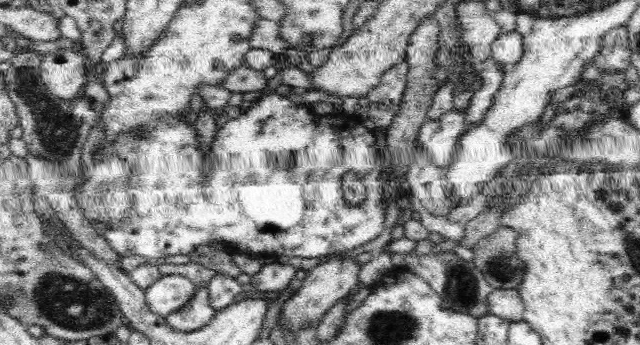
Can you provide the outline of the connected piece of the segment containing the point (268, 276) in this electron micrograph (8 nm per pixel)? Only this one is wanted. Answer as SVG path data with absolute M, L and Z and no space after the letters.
M288 263L264 264L260 273L251 276L250 283L256 291L281 291L287 289L297 268Z

